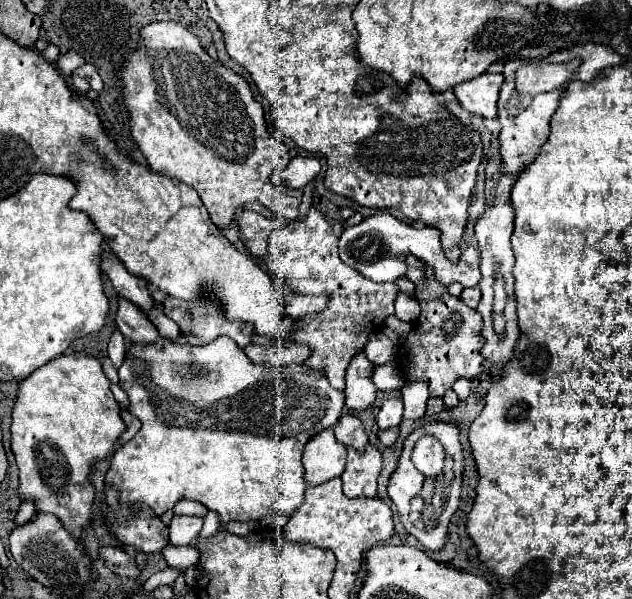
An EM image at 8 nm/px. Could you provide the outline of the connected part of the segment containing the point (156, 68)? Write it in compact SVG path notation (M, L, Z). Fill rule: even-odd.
M176 22L150 24L142 30L140 38L138 50L130 56L120 76L124 82L124 102L132 122L132 136L146 156L148 166L158 174L172 176L192 186L218 228L228 228L238 210L248 202L258 202L276 216L296 220L302 190L286 188L272 180L272 174L286 168L290 162L288 148L266 132L262 104L254 100L248 82L210 58L198 38Z

